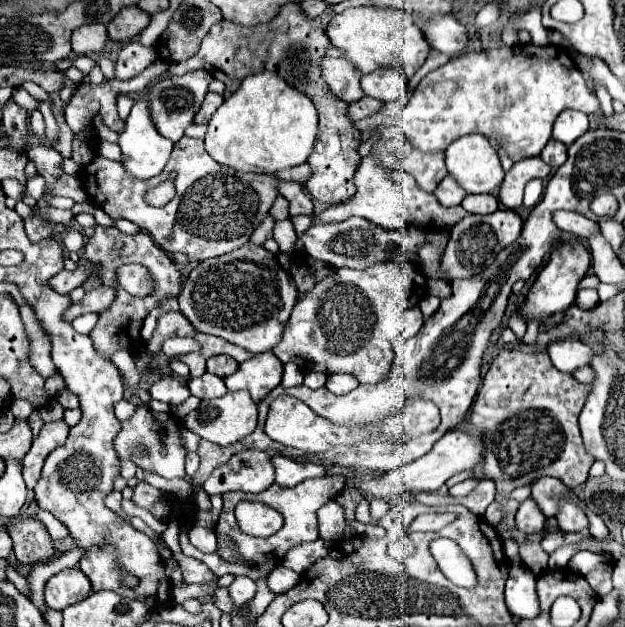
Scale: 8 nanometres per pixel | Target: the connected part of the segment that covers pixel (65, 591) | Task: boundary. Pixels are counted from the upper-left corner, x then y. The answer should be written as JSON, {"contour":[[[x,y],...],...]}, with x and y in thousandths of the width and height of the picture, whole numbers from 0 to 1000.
{"contour":[[[101,907],[88,914],[72,933],[72,962],[82,971],[101,974],[107,965],[117,965],[136,955],[146,946],[142,920],[130,907]]]}

